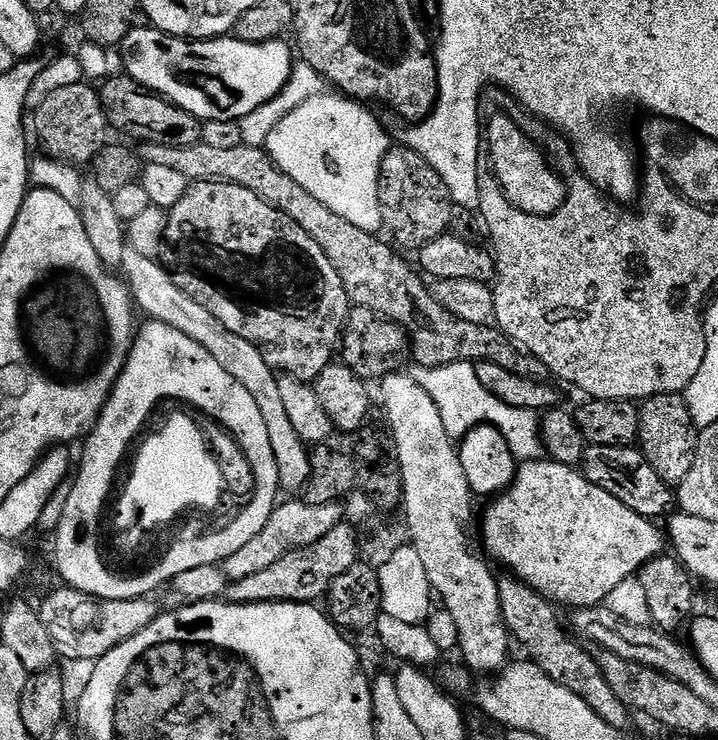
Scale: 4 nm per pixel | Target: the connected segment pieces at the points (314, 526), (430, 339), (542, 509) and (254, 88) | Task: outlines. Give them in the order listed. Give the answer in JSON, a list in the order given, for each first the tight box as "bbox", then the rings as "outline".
[{"bbox":[223,502,344,580],"outline":[[[284,502],[277,503],[275,510],[270,514],[270,522],[262,526],[262,531],[254,537],[246,546],[241,546],[230,558],[223,562],[224,577],[229,580],[241,580],[250,574],[258,574],[258,570],[266,570],[278,558],[286,558],[288,552],[298,550],[302,546],[310,546],[318,542],[318,538],[324,538],[334,530],[334,526],[340,524],[344,519],[343,503],[317,504],[315,506],[301,507],[301,512],[288,512]]]},{"bbox":[138,142,550,381],"outline":[[[203,142],[194,146],[166,146],[165,144],[141,143],[138,148],[138,155],[144,164],[170,167],[177,174],[182,174],[190,182],[224,180],[227,184],[246,186],[246,190],[258,194],[258,198],[262,198],[270,206],[274,206],[282,214],[286,214],[291,220],[298,222],[298,226],[302,226],[302,230],[306,230],[306,234],[310,234],[310,238],[314,238],[314,242],[318,242],[318,246],[322,246],[326,258],[330,258],[334,270],[338,270],[338,278],[342,278],[342,286],[346,286],[346,294],[349,301],[357,309],[377,312],[380,316],[394,321],[395,324],[400,325],[404,329],[405,333],[410,337],[412,360],[419,367],[437,368],[447,364],[456,364],[459,360],[467,360],[469,362],[489,360],[498,366],[503,366],[506,370],[510,370],[510,374],[518,374],[518,378],[542,381],[549,379],[550,373],[546,362],[542,362],[542,358],[530,354],[525,348],[515,344],[498,326],[462,322],[457,316],[450,314],[450,310],[446,310],[436,301],[435,291],[429,285],[428,288],[424,285],[425,277],[415,267],[412,269],[400,257],[403,255],[391,243],[385,242],[383,244],[379,240],[381,238],[379,235],[366,230],[358,230],[358,226],[346,222],[346,218],[341,218],[339,214],[334,214],[334,210],[329,210],[322,202],[318,202],[318,198],[314,198],[314,194],[309,194],[305,188],[298,186],[298,182],[294,182],[294,178],[290,178],[290,174],[286,174],[272,161],[271,156],[268,155],[264,148],[252,148],[243,142],[232,148],[215,148],[215,146],[210,146]]]},{"bbox":[483,458,666,610],"outline":[[[551,458],[521,463],[512,485],[489,504],[492,505],[484,512],[483,551],[493,561],[505,564],[511,575],[530,585],[542,598],[556,606],[565,604],[568,610],[603,605],[618,582],[635,577],[643,564],[666,548],[661,529],[659,532],[649,517],[634,514],[630,506],[622,506],[614,494],[606,494],[606,490],[591,484],[583,471]]]},{"bbox":[118,26,294,122],"outline":[[[133,26],[126,38],[118,46],[120,60],[124,63],[123,71],[131,80],[163,96],[165,100],[176,104],[182,110],[194,114],[202,122],[206,120],[234,120],[246,118],[246,114],[254,114],[258,106],[270,102],[286,86],[292,73],[294,52],[284,45],[283,39],[267,40],[261,44],[242,42],[235,38],[213,38],[210,40],[189,40],[178,36],[169,36],[159,28],[151,26]]]}]

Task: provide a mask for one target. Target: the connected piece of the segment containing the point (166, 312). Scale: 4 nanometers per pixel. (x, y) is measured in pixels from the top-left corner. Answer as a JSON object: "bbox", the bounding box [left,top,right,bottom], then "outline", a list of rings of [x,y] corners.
{"bbox":[122,246,312,493],"outline":[[[130,246],[124,252],[122,276],[129,292],[132,293],[135,307],[143,315],[145,312],[145,317],[160,320],[166,326],[174,326],[174,330],[182,330],[186,338],[194,338],[194,342],[205,348],[214,358],[214,362],[218,362],[218,366],[222,366],[222,370],[230,374],[230,378],[234,378],[242,386],[246,386],[246,390],[250,390],[250,398],[254,398],[259,412],[262,413],[262,422],[266,422],[270,447],[274,449],[274,462],[278,466],[278,482],[281,489],[285,493],[287,491],[303,493],[310,478],[312,454],[309,445],[298,436],[293,424],[290,423],[290,418],[286,415],[278,390],[277,373],[268,365],[266,358],[262,358],[260,351],[250,342],[246,342],[246,338],[238,338],[238,334],[226,330],[226,326],[222,326],[222,322],[218,322],[218,318],[214,318],[210,310],[198,306],[194,298],[178,290],[169,269],[164,269],[156,260],[138,254],[138,250]]]}

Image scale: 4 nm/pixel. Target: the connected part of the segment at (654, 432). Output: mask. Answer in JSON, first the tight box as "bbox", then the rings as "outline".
{"bbox":[639,392,698,486],"outline":[[[671,392],[651,396],[639,405],[639,410],[640,451],[644,453],[650,466],[658,470],[658,478],[662,478],[662,482],[679,486],[686,478],[686,474],[690,474],[690,466],[694,466],[698,439],[698,429],[688,412],[688,403],[684,401],[683,395]]]}

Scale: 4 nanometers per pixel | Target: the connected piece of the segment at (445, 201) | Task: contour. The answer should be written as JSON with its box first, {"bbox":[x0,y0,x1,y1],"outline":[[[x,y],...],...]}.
{"bbox":[378,146,453,249],"outline":[[[392,146],[382,158],[378,202],[384,219],[383,231],[392,235],[391,243],[397,249],[425,248],[452,227],[453,202],[446,182],[442,182],[438,170],[412,148]]]}

